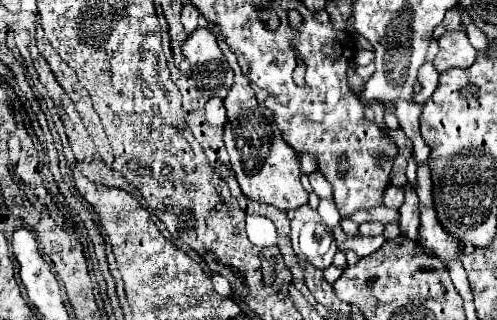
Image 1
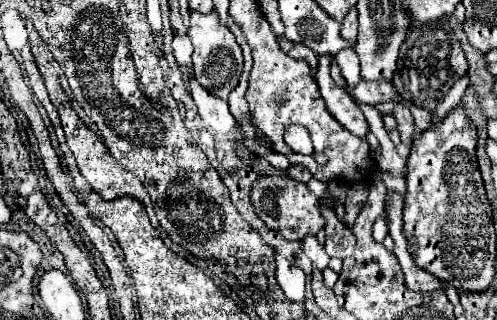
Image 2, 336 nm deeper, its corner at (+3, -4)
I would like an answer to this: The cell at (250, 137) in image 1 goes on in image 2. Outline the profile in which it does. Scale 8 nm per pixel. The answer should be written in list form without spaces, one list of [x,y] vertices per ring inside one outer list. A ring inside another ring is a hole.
[[[260,177],[252,187],[252,205],[256,207],[258,217],[288,241],[302,241],[308,235],[316,235],[324,227],[318,197],[310,193],[304,183],[290,177]]]

